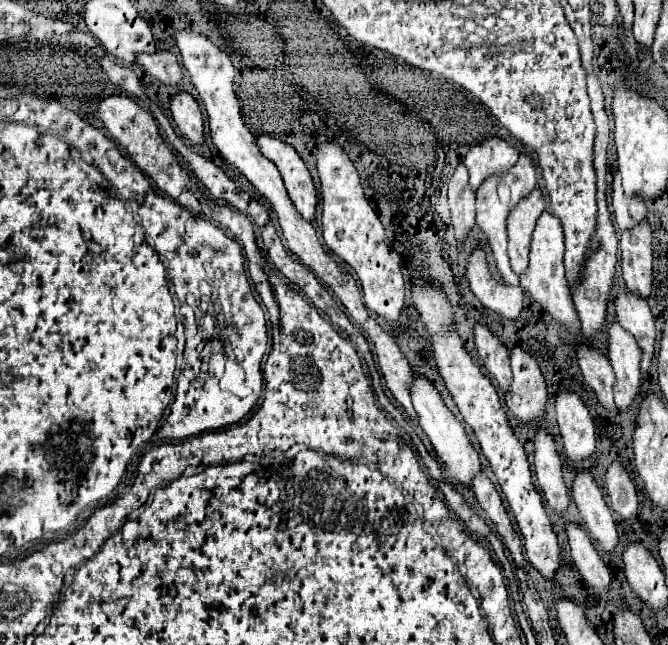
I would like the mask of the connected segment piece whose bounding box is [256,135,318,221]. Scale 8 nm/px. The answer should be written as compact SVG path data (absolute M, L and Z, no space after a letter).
M268 135L258 137L256 143L258 143L262 155L268 157L270 161L274 161L276 167L282 171L284 185L286 185L288 195L290 195L292 203L296 205L298 213L306 221L312 221L318 197L316 197L316 187L312 183L310 171L306 169L300 155L284 141L268 137Z

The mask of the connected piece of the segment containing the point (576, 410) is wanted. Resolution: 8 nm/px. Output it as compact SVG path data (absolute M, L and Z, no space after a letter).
M560 389L556 395L556 417L568 459L574 463L590 459L596 451L596 427L580 397L572 391Z

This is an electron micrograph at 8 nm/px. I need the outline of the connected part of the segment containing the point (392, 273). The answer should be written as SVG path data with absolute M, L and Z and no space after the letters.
M334 143L318 147L316 159L322 191L322 237L326 247L346 261L358 275L364 293L364 305L370 313L394 325L404 309L406 287L402 275L402 257L386 241L386 231L364 197L360 177L348 155Z

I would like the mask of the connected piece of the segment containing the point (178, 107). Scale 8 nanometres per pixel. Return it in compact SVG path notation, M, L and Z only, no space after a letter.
M178 91L172 97L170 111L182 137L188 139L192 145L204 145L204 117L198 101L190 93Z

